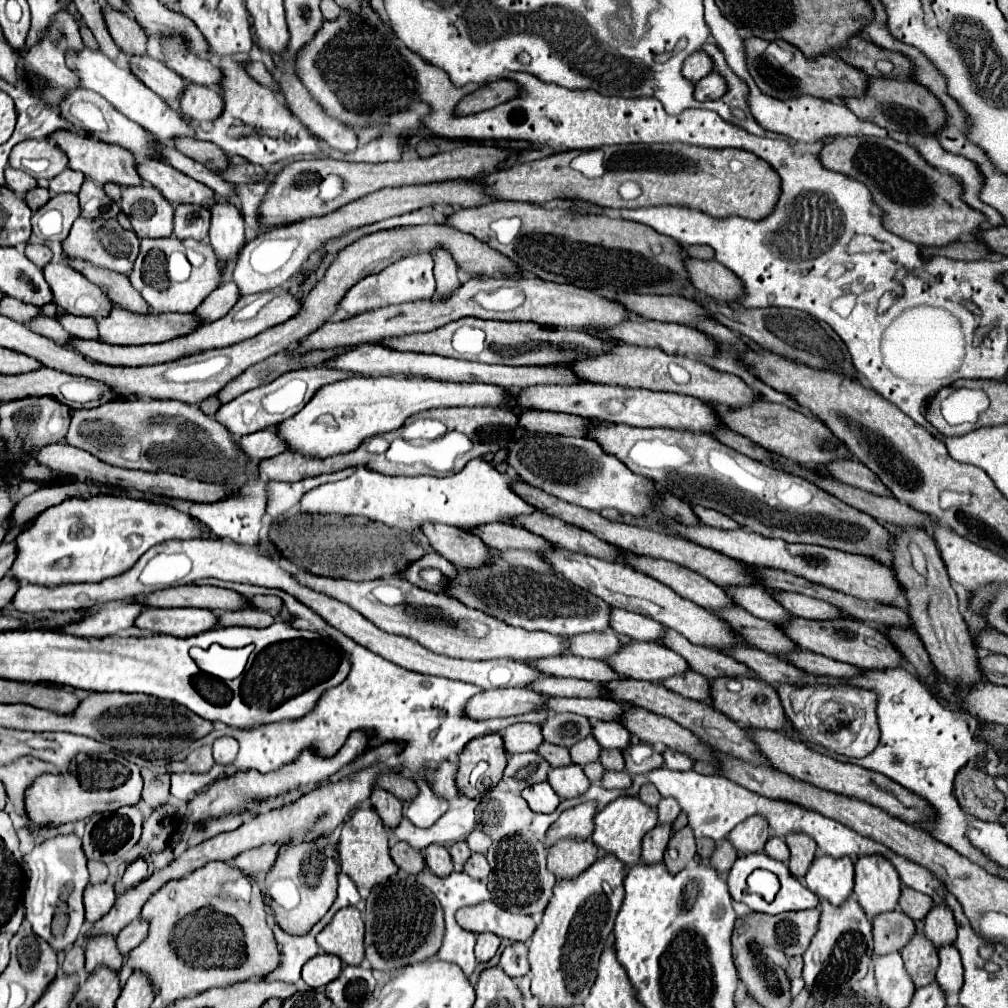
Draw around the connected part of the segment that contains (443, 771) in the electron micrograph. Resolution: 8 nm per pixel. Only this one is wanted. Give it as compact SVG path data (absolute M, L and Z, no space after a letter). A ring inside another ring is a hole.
M444 762L438 770L430 770L430 774L428 774L428 780L432 782L434 792L440 794L446 800L458 798L458 788L456 788L456 782L454 782L456 768L458 766L452 764L452 762Z

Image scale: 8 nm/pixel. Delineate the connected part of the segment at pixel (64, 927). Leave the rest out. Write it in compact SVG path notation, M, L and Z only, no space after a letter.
M58 834L44 842L38 842L30 854L24 856L24 864L28 870L28 886L24 890L24 916L32 924L32 930L44 938L52 948L66 950L74 944L84 924L84 904L82 892L88 884L88 870L86 870L86 856L82 850L82 842L76 834Z

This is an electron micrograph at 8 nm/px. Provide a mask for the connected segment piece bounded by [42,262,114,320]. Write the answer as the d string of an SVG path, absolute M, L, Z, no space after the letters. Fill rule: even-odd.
M50 262L42 272L54 292L54 302L62 312L100 320L112 310L112 300L74 268L62 262Z

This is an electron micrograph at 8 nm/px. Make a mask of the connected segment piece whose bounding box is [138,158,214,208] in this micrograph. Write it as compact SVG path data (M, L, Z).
M142 160L138 174L144 182L158 188L170 204L198 204L204 208L212 208L214 204L214 192L208 186L180 174L162 160Z

